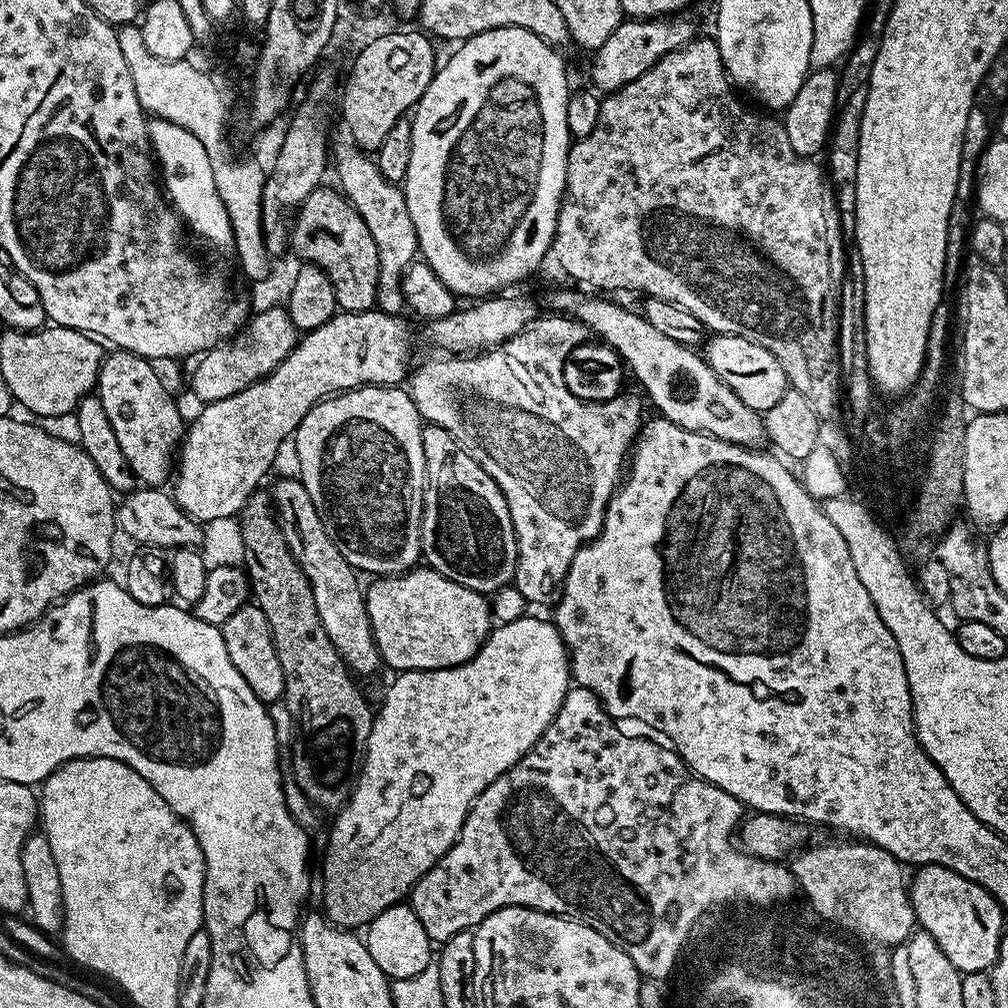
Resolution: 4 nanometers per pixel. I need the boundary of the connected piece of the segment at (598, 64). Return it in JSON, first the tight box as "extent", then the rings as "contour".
{"extent":[592,14,697,93],"contour":[[[676,14],[671,18],[657,18],[655,20],[625,19],[602,42],[602,46],[595,49],[592,60],[592,80],[601,93],[617,92],[622,86],[634,82],[646,70],[650,70],[666,54],[678,50],[682,45],[688,44],[697,35],[696,28],[687,20],[687,15]]]}

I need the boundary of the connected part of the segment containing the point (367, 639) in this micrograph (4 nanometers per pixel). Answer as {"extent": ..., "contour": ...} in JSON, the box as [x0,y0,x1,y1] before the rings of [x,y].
{"extent":[270,478,382,677],"contour":[[[298,478],[280,480],[270,488],[270,495],[286,542],[314,590],[314,606],[318,606],[322,630],[330,634],[330,642],[334,642],[338,654],[357,677],[378,671],[382,661],[370,626],[366,592],[362,584],[360,588],[361,577],[346,562],[342,550],[326,530],[318,510],[314,510],[314,502],[310,502],[310,494],[306,494],[306,486]]]}

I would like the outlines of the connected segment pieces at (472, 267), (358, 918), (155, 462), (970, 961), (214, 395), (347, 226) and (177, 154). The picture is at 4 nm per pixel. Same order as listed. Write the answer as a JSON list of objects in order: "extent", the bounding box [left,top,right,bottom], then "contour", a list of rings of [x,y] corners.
[{"extent":[402,28,574,298],"contour":[[[499,28],[486,30],[474,38],[463,41],[456,53],[444,68],[437,68],[430,86],[422,94],[419,104],[411,113],[412,146],[410,148],[410,170],[402,182],[406,210],[410,210],[410,222],[414,222],[419,255],[446,282],[446,286],[457,298],[488,298],[503,293],[511,284],[520,284],[527,276],[532,276],[540,268],[544,255],[552,252],[552,243],[556,240],[556,227],[560,214],[560,204],[564,201],[564,187],[568,173],[568,149],[574,143],[574,137],[568,133],[566,106],[570,95],[568,72],[564,69],[564,60],[557,49],[548,44],[538,34],[521,28]]]},{"extent":[324,614,573,930],"contour":[[[526,614],[514,622],[497,623],[489,632],[478,654],[470,658],[465,664],[453,668],[439,668],[438,670],[422,670],[421,672],[402,672],[395,678],[396,681],[388,688],[384,701],[380,704],[380,712],[375,713],[370,738],[368,739],[368,752],[364,756],[364,764],[360,767],[360,777],[356,779],[356,786],[348,797],[347,804],[335,813],[336,821],[332,824],[332,833],[328,836],[328,853],[324,856],[324,908],[327,919],[337,928],[356,930],[361,926],[372,923],[376,916],[383,916],[400,899],[411,893],[412,887],[426,875],[442,857],[447,854],[452,845],[456,843],[458,834],[464,825],[464,819],[472,803],[502,774],[510,771],[542,738],[546,726],[554,722],[558,710],[564,704],[570,685],[573,683],[572,666],[568,659],[568,647],[560,636],[555,623],[551,619],[539,620],[533,614]]]},{"extent":[98,350,186,486],"contour":[[[112,350],[104,357],[100,364],[100,379],[98,381],[98,395],[102,407],[106,409],[106,418],[110,418],[110,426],[114,426],[114,435],[122,445],[122,454],[126,454],[126,462],[130,462],[132,472],[137,481],[144,486],[164,486],[169,483],[174,472],[174,461],[178,456],[178,449],[184,439],[186,419],[180,413],[174,397],[168,393],[166,385],[160,381],[156,373],[157,365],[144,356],[123,350]]]},{"extent":[910,864,1006,974],"contour":[[[926,864],[910,880],[912,909],[917,925],[928,933],[946,958],[954,962],[961,974],[965,972],[988,972],[998,958],[1000,939],[1006,934],[1005,909],[982,886],[962,878],[949,868]]]},{"extent":[192,307,298,405],"contour":[[[287,307],[259,309],[231,340],[209,348],[195,361],[197,364],[192,368],[193,394],[200,399],[201,405],[206,405],[222,402],[222,398],[246,390],[273,372],[292,353],[297,339],[298,329]]]},{"extent":[290,188,378,312],"contour":[[[315,188],[300,205],[290,228],[290,248],[304,262],[316,264],[329,276],[336,303],[343,311],[370,312],[376,308],[378,246],[374,246],[362,214],[354,210],[347,196],[332,188]]]},{"extent":[148,119,233,248],"contour":[[[149,119],[148,133],[162,177],[163,191],[176,213],[191,231],[193,228],[214,247],[224,248],[227,244],[229,247],[233,243],[230,218],[218,194],[218,186],[214,186],[214,169],[210,167],[210,154],[206,154],[206,146],[202,146],[202,142],[198,142],[190,130],[182,130],[182,126],[174,126],[174,122],[166,120]]]}]

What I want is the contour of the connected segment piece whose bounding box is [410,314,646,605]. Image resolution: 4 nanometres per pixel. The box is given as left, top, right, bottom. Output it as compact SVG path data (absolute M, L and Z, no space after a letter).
M555 315L537 319L525 332L497 348L475 354L436 354L440 356L425 364L417 363L410 376L410 395L421 417L448 431L502 490L510 506L520 555L514 587L533 605L544 604L557 595L574 556L604 527L608 503L621 483L626 457L646 419L639 395L621 394L613 400L586 404L570 394L564 381L566 358L580 344L589 343L590 331L571 315Z

